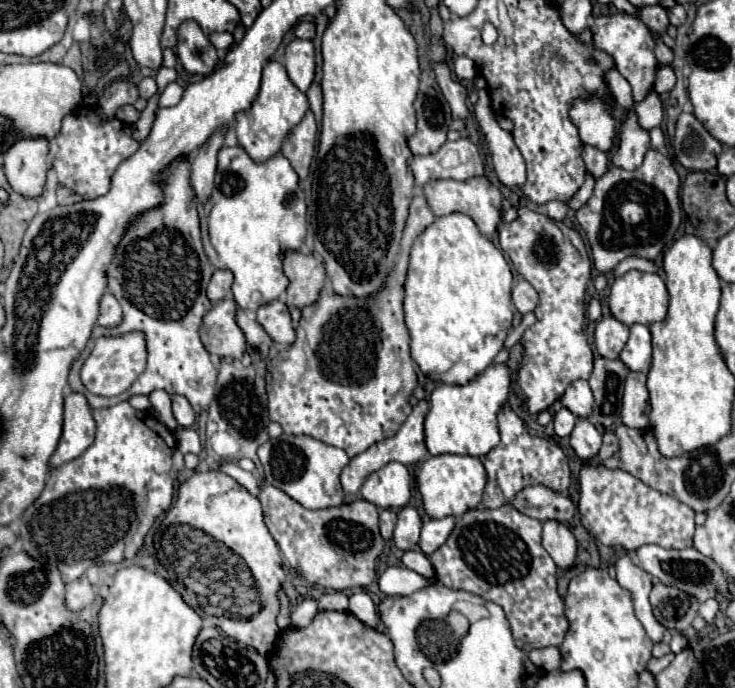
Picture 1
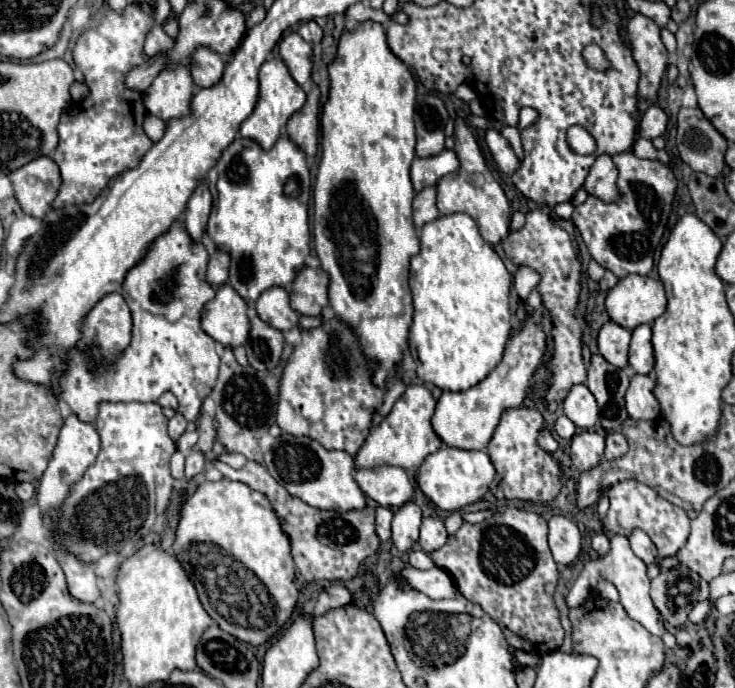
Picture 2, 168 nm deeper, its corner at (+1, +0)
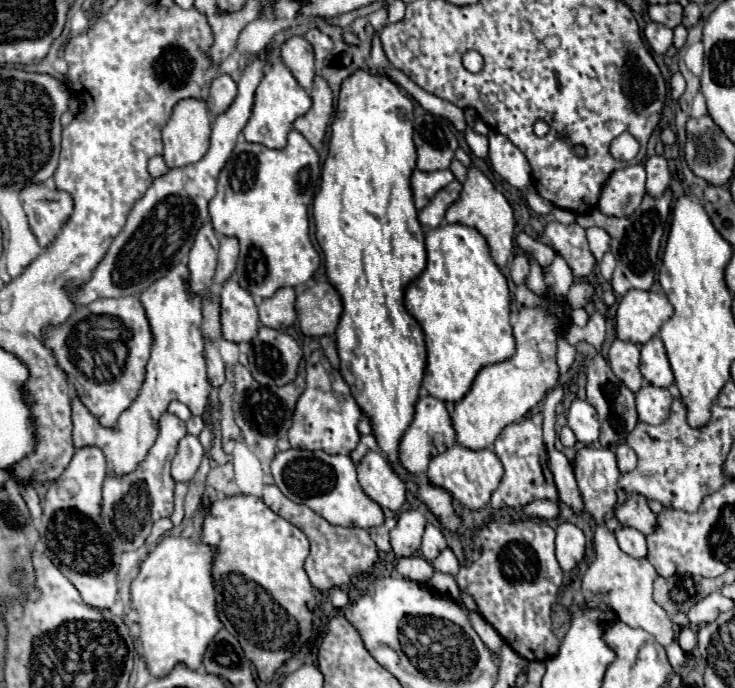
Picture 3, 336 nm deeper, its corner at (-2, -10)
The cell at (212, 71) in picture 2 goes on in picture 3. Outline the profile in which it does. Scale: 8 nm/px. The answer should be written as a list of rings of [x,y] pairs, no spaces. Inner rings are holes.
[[[218,74],[210,84],[210,94],[206,98],[206,106],[212,114],[224,112],[228,104],[236,98],[236,82],[228,74]]]

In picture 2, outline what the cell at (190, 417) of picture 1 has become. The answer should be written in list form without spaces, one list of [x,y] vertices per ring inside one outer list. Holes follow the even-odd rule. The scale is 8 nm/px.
[[[177,412],[171,420],[169,420],[169,436],[173,438],[173,442],[177,444],[179,442],[179,438],[181,438],[181,434],[187,430],[187,420]]]

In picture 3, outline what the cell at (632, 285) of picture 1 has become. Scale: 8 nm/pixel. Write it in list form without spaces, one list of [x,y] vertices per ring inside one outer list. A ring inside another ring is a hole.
[[[628,290],[618,302],[616,336],[624,342],[640,346],[656,336],[672,314],[674,308],[666,294],[650,290]]]

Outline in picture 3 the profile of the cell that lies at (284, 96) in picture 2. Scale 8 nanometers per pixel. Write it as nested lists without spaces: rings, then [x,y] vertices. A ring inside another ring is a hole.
[[[274,64],[262,78],[260,86],[256,88],[254,96],[254,108],[252,116],[244,128],[244,138],[246,142],[256,142],[268,148],[284,148],[286,146],[286,136],[292,130],[292,122],[308,112],[312,100],[308,92],[296,82],[292,72],[284,64]]]

